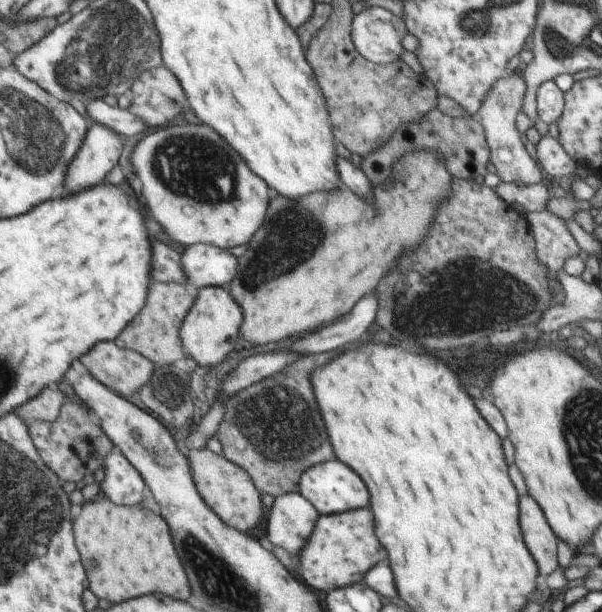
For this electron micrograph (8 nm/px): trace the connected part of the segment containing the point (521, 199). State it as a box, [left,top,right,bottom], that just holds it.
[495,182,550,214]

